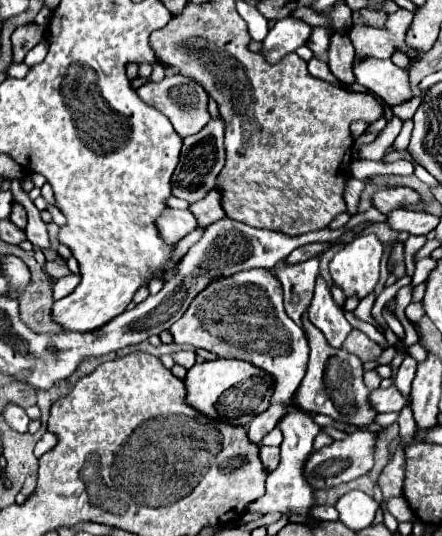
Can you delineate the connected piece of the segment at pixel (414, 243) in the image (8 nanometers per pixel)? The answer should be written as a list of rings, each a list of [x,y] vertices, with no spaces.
[[[425,235],[410,236],[404,241],[406,275],[412,277],[415,270],[414,254],[426,243]]]

